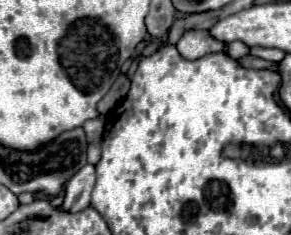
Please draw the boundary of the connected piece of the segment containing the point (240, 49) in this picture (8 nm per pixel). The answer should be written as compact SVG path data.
M233 41L227 45L227 53L233 57L233 59L241 59L241 57L247 57L249 55L249 47L241 41Z

